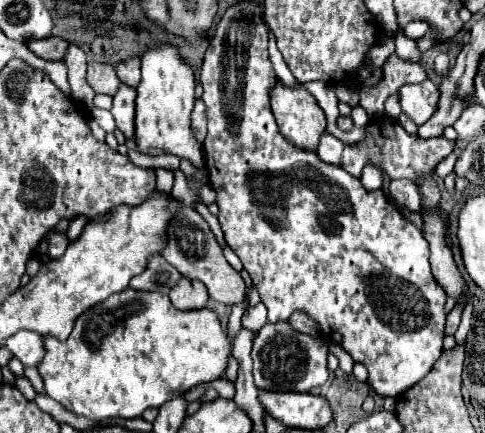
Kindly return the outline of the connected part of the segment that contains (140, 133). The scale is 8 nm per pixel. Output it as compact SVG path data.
M159 44L141 56L143 78L137 88L135 140L143 154L175 154L191 160L195 166L205 164L203 148L191 132L191 110L195 104L195 72L173 44Z

